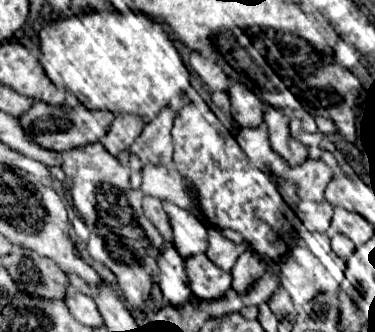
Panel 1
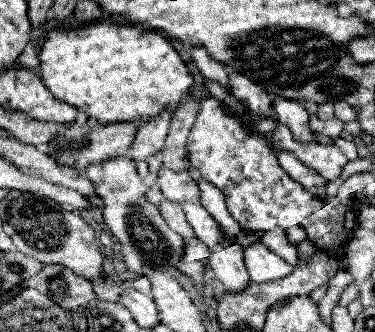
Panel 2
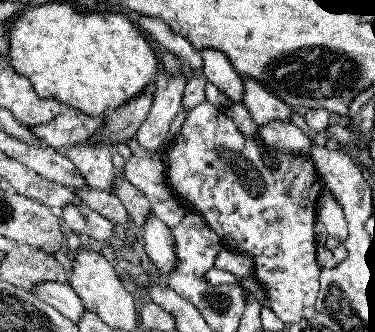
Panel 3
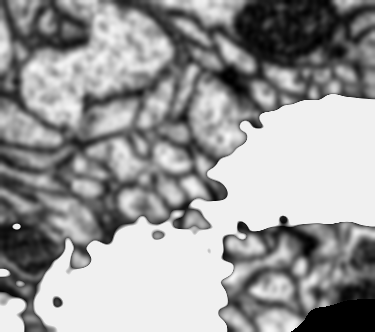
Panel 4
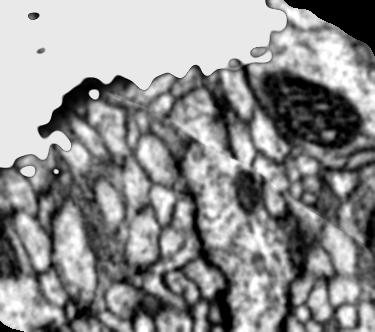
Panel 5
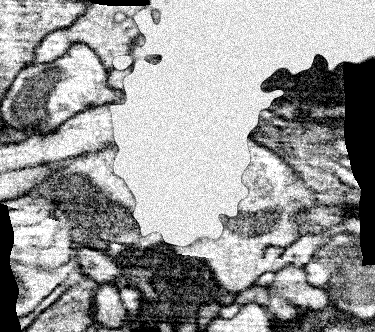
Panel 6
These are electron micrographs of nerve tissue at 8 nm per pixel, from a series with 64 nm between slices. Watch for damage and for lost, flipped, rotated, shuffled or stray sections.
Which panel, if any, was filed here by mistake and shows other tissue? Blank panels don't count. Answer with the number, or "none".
6

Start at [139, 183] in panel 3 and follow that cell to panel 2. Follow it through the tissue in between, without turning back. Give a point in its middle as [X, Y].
[179, 187]

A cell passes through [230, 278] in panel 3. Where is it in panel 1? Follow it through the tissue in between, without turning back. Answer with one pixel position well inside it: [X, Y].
[207, 281]

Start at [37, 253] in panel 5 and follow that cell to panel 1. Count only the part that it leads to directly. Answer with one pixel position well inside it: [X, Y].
[82, 307]

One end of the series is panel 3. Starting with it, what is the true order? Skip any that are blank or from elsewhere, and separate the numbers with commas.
3, 5, 4, 2, 1

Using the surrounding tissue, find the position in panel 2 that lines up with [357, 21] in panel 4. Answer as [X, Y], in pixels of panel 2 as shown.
[365, 56]

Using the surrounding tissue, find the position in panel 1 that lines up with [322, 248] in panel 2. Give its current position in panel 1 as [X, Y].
[262, 262]

